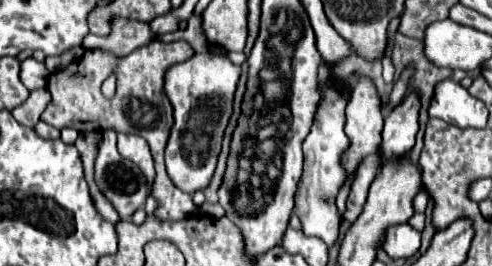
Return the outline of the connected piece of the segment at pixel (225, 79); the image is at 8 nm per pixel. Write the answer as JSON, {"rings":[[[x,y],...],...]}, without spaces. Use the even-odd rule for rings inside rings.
{"rings":[[[212,52],[194,54],[184,62],[172,64],[164,74],[164,92],[174,108],[174,124],[164,152],[166,172],[182,192],[192,194],[194,190],[202,190],[212,178],[222,132],[232,114],[232,96],[238,78],[240,66]]]}

